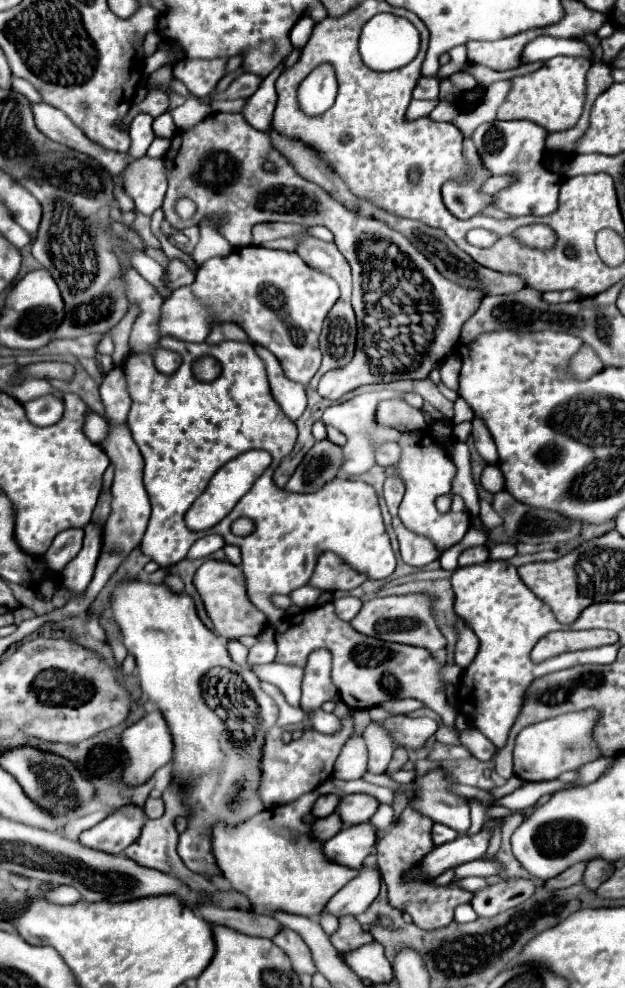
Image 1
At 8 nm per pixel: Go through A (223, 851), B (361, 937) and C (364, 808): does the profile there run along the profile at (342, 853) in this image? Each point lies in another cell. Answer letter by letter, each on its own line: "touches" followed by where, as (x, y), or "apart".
A: touches (336, 861)
B: apart
C: touches (357, 823)

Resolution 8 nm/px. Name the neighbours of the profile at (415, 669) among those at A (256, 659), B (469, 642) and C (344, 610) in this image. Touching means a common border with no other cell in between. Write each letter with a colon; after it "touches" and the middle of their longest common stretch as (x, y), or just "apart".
A: touches (276, 644)
B: touches (459, 665)
C: touches (337, 614)

